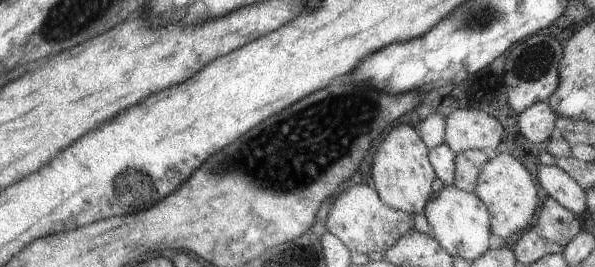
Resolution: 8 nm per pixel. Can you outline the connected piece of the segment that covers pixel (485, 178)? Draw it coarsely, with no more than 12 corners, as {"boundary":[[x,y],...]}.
{"boundary":[[508,152],[483,165],[474,194],[502,239],[528,228],[532,176]]}

